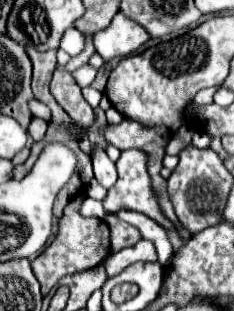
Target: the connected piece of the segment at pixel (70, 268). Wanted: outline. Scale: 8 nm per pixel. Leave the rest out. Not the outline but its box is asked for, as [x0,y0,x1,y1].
[32,203,110,295]

